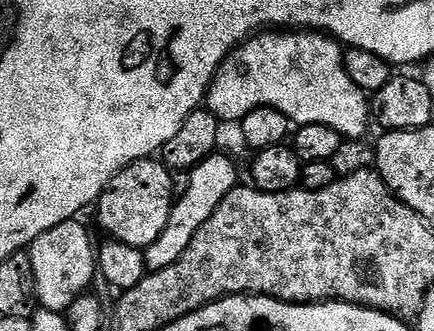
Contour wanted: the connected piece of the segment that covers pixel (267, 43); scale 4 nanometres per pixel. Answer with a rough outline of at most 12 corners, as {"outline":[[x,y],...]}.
{"outline":[[259,33],[211,83],[238,124],[272,107],[363,139],[369,99],[323,33]]}

